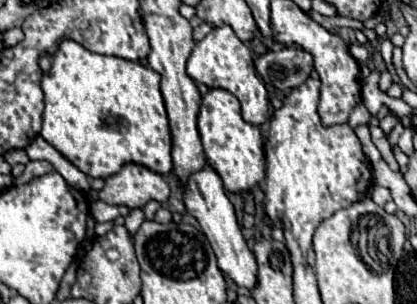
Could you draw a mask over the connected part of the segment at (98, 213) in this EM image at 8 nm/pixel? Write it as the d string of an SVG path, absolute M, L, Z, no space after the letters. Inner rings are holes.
M93 201L91 205L91 215L97 223L105 223L107 217L127 217L129 209L125 209L123 205L107 205L105 201Z

